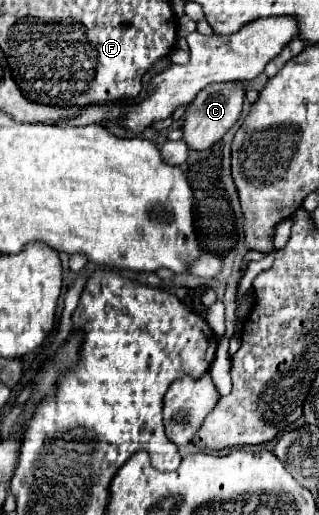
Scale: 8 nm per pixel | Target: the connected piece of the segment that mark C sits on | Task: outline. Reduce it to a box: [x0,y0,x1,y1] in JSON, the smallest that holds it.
[183,82,245,150]

